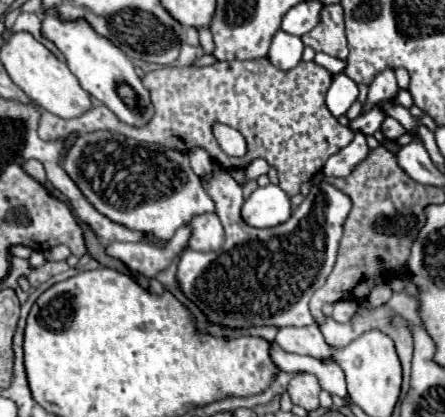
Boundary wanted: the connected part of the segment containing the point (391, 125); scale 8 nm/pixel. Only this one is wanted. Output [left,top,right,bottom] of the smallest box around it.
[381,117,405,141]

